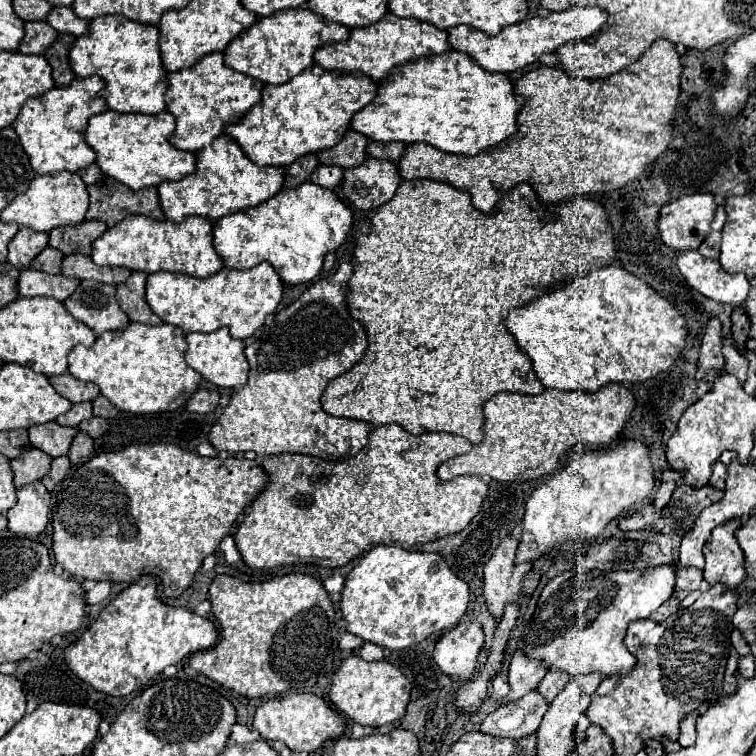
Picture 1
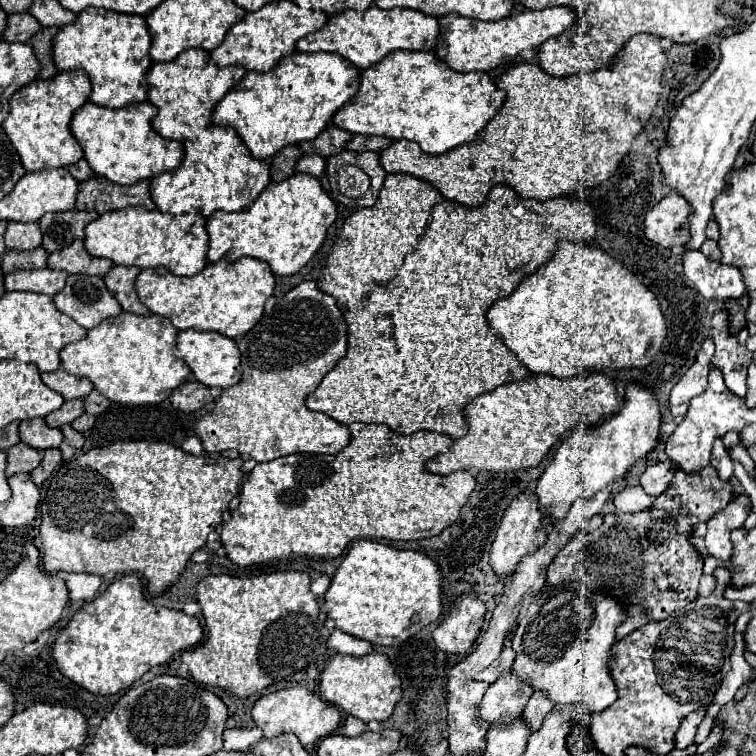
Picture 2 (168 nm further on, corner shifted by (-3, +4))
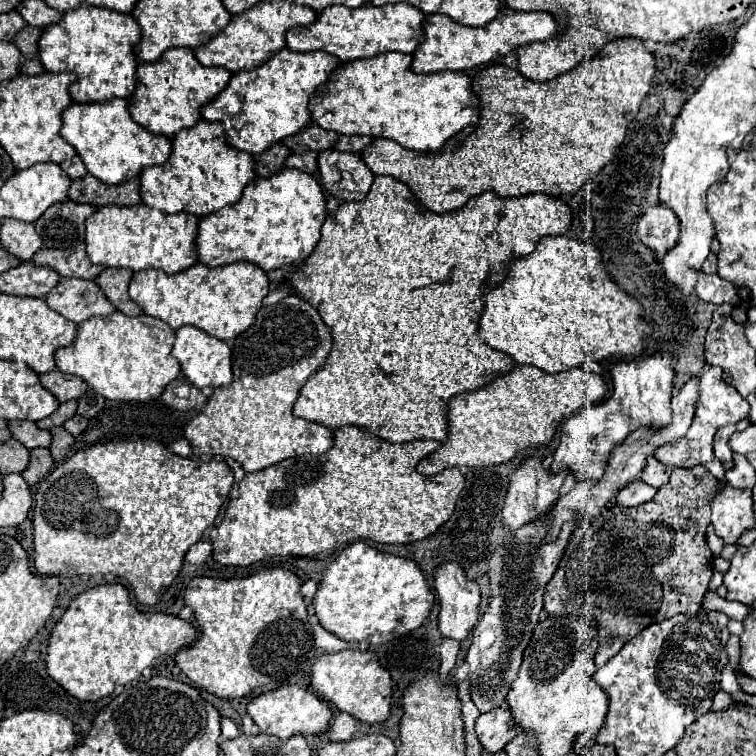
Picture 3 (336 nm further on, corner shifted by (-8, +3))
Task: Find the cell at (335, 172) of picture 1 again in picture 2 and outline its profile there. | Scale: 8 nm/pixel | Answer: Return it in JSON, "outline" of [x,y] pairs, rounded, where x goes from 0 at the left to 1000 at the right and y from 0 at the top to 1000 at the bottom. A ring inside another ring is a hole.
{"outline":[[[401,206],[396,214],[393,214],[393,228],[401,228],[401,230],[411,230],[417,235],[427,233],[430,230],[430,220],[433,220],[433,212],[425,209],[425,206]]]}

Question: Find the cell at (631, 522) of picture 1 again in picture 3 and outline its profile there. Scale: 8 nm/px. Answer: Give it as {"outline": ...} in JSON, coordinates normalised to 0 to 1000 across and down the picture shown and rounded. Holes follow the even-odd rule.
{"outline":[[[841,634],[841,636],[833,636],[828,644],[823,644],[815,655],[815,663],[820,668],[828,668],[828,671],[839,671],[839,668],[847,668],[847,665],[854,665],[860,660],[865,660],[865,652],[868,647],[854,642],[849,634]]]}

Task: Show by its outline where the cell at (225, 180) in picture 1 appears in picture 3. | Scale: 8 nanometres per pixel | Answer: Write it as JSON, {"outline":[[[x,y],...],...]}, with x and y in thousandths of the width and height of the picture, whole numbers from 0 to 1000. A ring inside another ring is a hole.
{"outline":[[[265,157],[265,163],[254,171],[230,176],[228,205],[222,208],[220,218],[188,224],[185,258],[188,269],[214,282],[249,279],[259,287],[270,287],[296,271],[312,269],[331,237],[336,237],[333,205],[315,200],[299,189],[294,163]]]}

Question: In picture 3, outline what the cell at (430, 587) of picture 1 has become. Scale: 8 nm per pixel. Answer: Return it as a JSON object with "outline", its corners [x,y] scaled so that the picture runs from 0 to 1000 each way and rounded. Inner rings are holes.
{"outline":[[[471,716],[429,753],[421,782],[413,792],[421,824],[452,848],[513,851],[558,827],[569,813],[574,787],[558,755],[534,737],[497,729],[481,716]]]}

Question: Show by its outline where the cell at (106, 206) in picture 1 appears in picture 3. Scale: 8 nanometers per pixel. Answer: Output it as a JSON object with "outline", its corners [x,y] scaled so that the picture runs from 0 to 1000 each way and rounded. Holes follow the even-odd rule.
{"outline":[[[124,231],[95,239],[90,261],[98,269],[116,269],[124,274],[138,271],[180,271],[185,269],[185,239],[172,237],[159,245],[140,245]]]}

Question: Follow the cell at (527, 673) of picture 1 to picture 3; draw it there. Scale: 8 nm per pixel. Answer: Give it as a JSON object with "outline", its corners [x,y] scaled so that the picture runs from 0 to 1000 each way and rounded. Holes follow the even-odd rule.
{"outline":[[[653,938],[630,951],[632,980],[638,983],[640,993],[651,999],[664,993],[675,983],[675,978],[680,978],[685,970],[688,967],[677,954],[675,938]]]}

